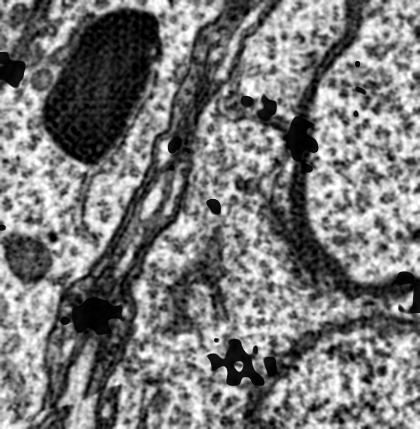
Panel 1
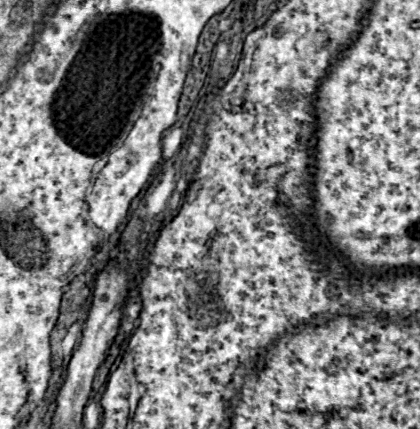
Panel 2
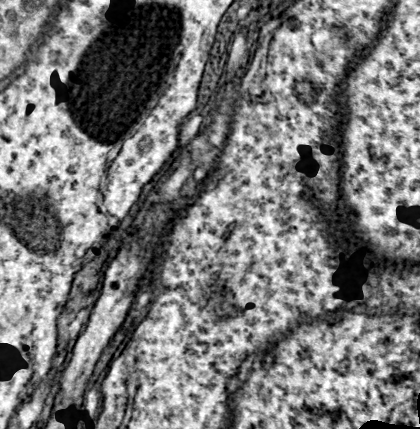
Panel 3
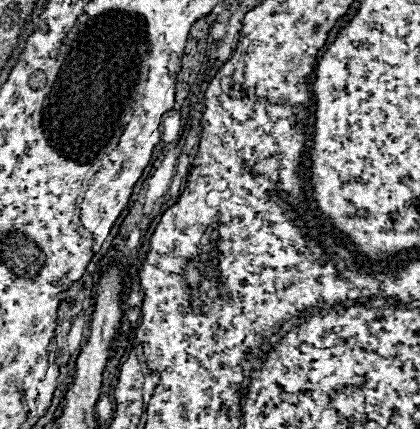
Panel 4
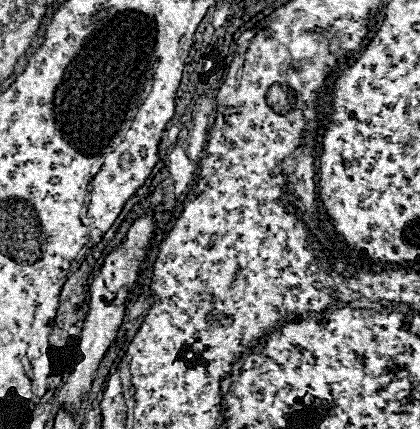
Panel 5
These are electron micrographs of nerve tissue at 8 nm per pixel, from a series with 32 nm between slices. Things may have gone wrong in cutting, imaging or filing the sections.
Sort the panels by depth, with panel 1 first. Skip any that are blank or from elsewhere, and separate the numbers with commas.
1, 4, 2, 3, 5

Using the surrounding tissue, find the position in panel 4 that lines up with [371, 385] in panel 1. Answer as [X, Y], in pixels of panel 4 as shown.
[363, 366]

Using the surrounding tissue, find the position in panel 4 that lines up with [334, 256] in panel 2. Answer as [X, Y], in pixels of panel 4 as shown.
[340, 239]

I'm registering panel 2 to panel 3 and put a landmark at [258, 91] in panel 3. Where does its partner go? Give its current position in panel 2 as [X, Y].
[239, 101]

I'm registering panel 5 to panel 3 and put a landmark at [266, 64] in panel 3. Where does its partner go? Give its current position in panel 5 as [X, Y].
[241, 75]

